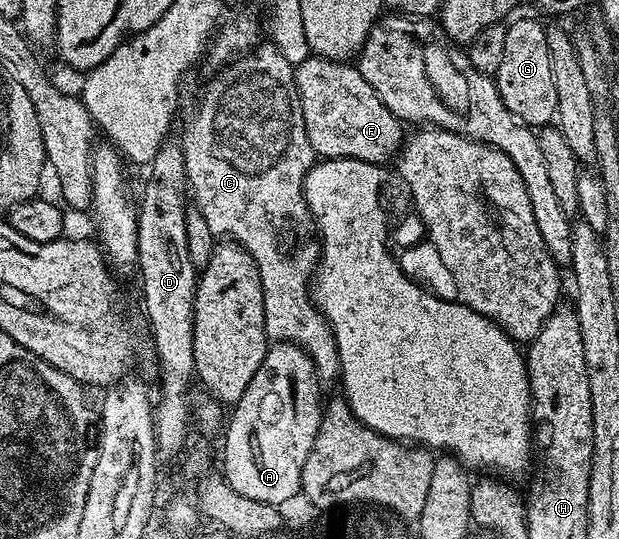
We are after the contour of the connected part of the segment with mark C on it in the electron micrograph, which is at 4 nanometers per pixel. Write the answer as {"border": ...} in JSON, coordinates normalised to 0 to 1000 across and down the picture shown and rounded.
{"border":[[[439,82],[417,83],[407,96],[397,96],[381,111],[368,117],[355,132],[357,139],[339,156],[299,241],[299,250],[291,250],[292,280],[299,289],[299,336],[304,358],[309,362],[310,380],[334,408],[334,423],[341,423],[346,438],[362,438],[383,455],[393,458],[412,482],[418,497],[418,512],[425,527],[425,579],[428,581],[428,623],[441,635],[475,635],[480,644],[498,657],[506,672],[506,685],[520,711],[543,703],[548,694],[548,673],[544,668],[544,640],[538,623],[538,612],[532,607],[532,596],[519,584],[517,575],[506,566],[502,551],[502,525],[519,484],[519,453],[515,436],[506,416],[506,403],[499,399],[499,382],[493,375],[493,328],[496,319],[509,304],[509,288],[504,278],[502,262],[498,260],[496,237],[491,236],[489,200],[485,199],[485,180],[480,174],[477,124],[464,111],[457,111],[457,96],[451,96]]]}

